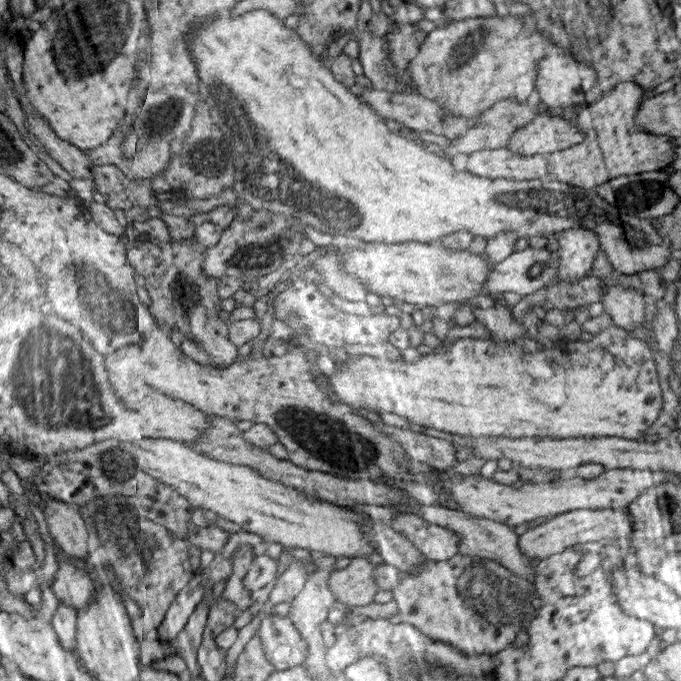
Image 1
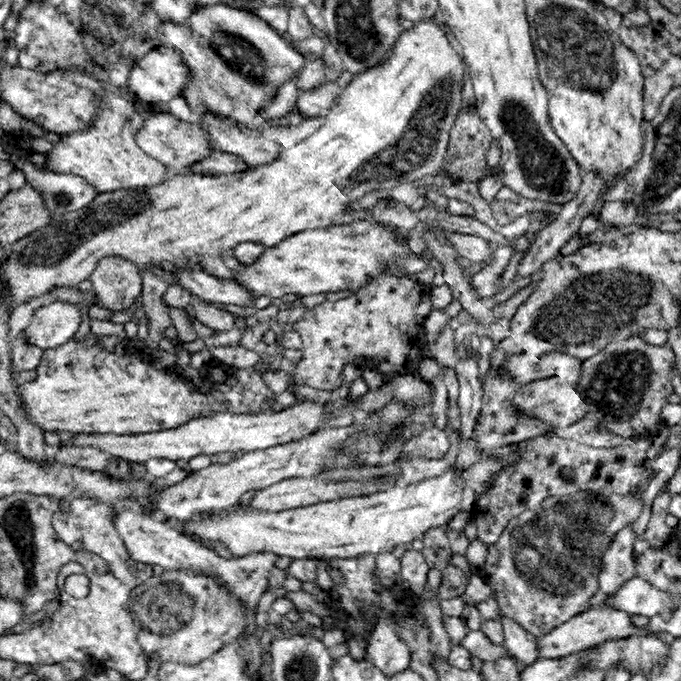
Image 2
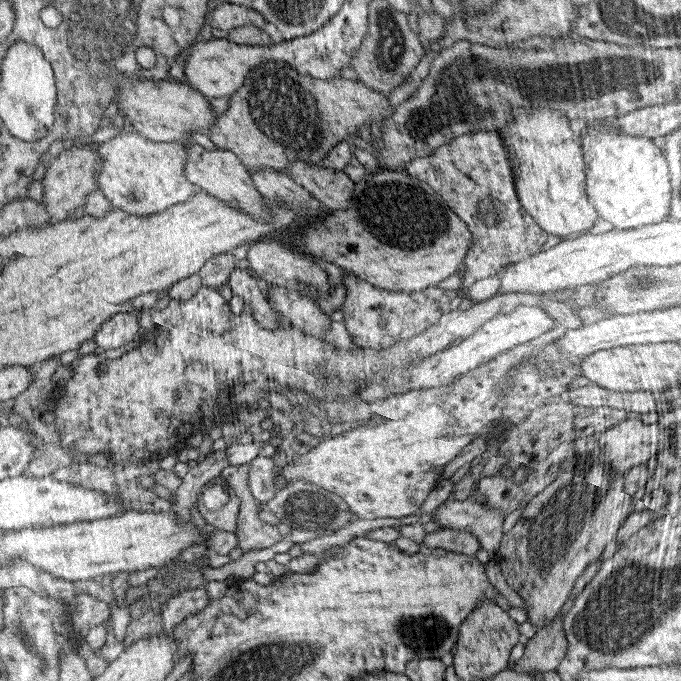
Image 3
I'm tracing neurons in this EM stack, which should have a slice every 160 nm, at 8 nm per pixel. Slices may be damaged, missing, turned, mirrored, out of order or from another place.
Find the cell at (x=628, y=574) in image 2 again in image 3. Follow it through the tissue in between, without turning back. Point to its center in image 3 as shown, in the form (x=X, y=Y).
(x=546, y=648)

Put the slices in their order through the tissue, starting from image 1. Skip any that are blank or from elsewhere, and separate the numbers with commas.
1, 2, 3

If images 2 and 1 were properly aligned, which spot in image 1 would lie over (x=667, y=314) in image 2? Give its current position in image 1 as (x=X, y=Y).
(x=19, y=295)

